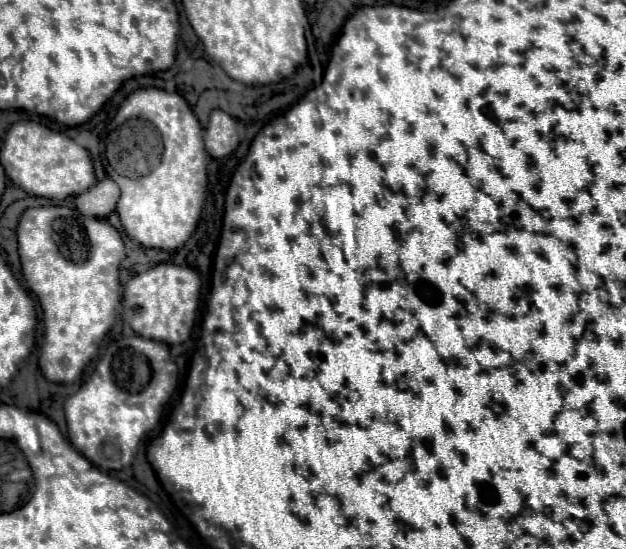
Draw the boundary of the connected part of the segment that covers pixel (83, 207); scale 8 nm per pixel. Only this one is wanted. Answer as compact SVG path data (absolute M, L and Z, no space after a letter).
M104 178L102 182L86 190L82 196L76 196L76 208L84 216L106 218L116 208L118 196L120 196L120 190L114 184L114 180Z

